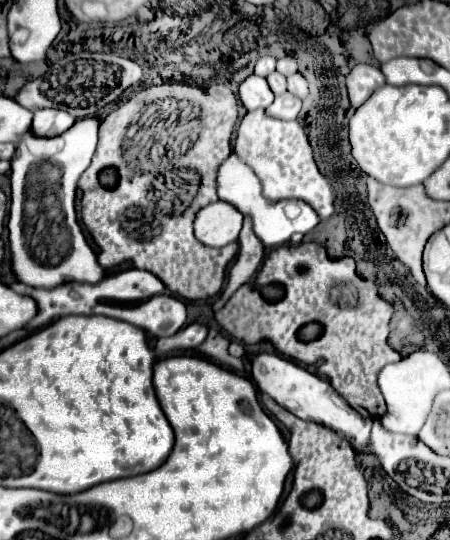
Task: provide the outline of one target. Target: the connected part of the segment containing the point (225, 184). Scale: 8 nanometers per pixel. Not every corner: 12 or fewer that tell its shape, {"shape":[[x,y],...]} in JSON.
{"shape":[[235,152],[219,166],[219,198],[253,218],[257,238],[299,244],[321,218],[303,200],[269,202]]}

